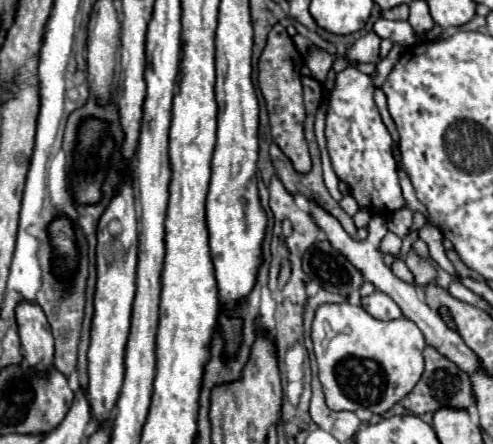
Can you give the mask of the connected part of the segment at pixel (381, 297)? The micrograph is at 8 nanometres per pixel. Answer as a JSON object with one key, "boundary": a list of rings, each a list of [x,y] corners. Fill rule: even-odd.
{"boundary":[[[374,291],[368,297],[362,297],[362,307],[376,319],[380,321],[390,321],[390,319],[400,319],[402,311],[400,307],[382,291]]]}

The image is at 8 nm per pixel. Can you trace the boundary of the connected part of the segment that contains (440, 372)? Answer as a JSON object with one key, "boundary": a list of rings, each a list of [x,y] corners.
{"boundary":[[[426,347],[424,349],[424,363],[426,363],[426,369],[422,373],[422,379],[416,383],[416,387],[402,399],[402,405],[416,413],[416,415],[422,415],[422,413],[432,413],[440,407],[456,407],[456,409],[468,409],[472,403],[474,403],[474,397],[472,397],[472,383],[468,379],[466,373],[462,373],[452,361],[448,361],[446,357],[442,357],[434,347]]]}

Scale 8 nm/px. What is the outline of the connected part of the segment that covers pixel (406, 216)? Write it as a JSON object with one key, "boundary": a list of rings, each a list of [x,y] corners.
{"boundary":[[[404,205],[404,209],[400,209],[400,213],[392,213],[392,217],[388,217],[388,231],[396,233],[400,239],[404,239],[412,227],[412,209],[408,205]]]}

